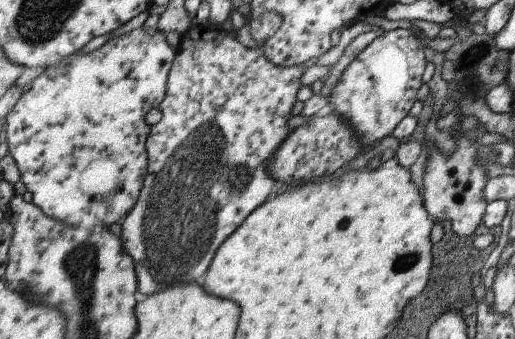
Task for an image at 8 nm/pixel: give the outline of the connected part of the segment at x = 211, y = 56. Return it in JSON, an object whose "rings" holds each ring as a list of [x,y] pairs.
{"rings":[[[201,23],[191,27],[185,35],[180,37],[180,42],[173,65],[169,70],[166,94],[161,100],[158,109],[161,111],[161,120],[151,126],[151,131],[145,141],[145,151],[149,158],[148,172],[144,177],[143,187],[139,193],[139,199],[135,207],[125,215],[123,219],[122,233],[120,235],[124,250],[133,258],[137,274],[138,290],[143,295],[153,295],[157,291],[165,291],[165,287],[177,287],[181,283],[201,282],[204,279],[209,265],[217,253],[217,249],[244,221],[248,215],[253,213],[262,203],[267,201],[267,197],[279,181],[273,179],[269,173],[269,163],[273,161],[273,155],[285,143],[285,139],[291,135],[288,121],[291,118],[292,110],[297,102],[297,92],[301,85],[301,75],[307,71],[306,65],[291,65],[291,67],[281,67],[269,61],[266,55],[265,45],[259,43],[256,48],[245,47],[236,36],[229,35],[223,28],[209,27],[211,23]]]}

